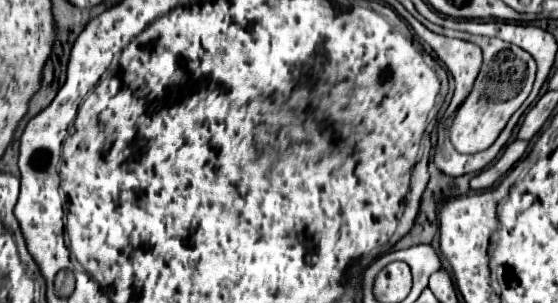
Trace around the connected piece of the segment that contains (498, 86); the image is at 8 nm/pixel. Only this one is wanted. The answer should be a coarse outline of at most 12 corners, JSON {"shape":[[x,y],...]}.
{"shape":[[436,26],[474,42],[482,70],[450,140],[462,154],[496,142],[528,98],[536,62],[500,38]]}

